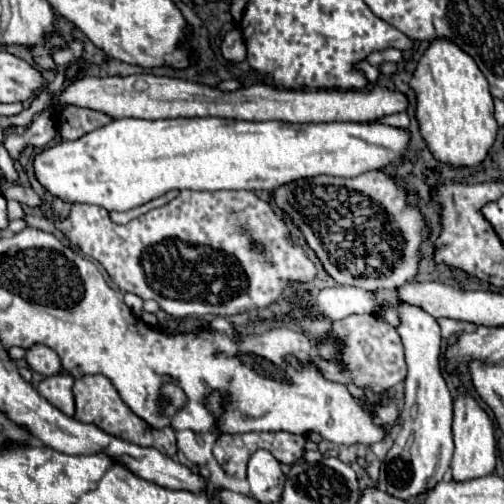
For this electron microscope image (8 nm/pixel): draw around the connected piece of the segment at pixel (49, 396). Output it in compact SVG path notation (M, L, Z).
M51 375L51 377L45 377L37 391L41 397L45 397L53 407L57 407L61 413L73 417L75 415L75 401L73 401L73 393L71 393L71 387L73 387L75 379L73 377L63 377L63 375Z

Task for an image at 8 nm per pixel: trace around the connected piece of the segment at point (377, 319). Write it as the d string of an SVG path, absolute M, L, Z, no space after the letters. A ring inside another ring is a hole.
M349 315L343 321L333 323L333 335L343 341L343 349L337 361L311 359L311 367L319 369L321 375L329 381L355 385L367 395L381 395L407 375L407 365L403 357L403 343L393 325L389 325L381 315Z

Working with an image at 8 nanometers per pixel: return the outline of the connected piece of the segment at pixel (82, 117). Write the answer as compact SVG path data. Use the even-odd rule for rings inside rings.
M65 105L63 111L57 115L59 121L59 135L61 139L79 139L85 133L99 129L111 121L109 115L93 111L93 109L81 109L73 105Z

